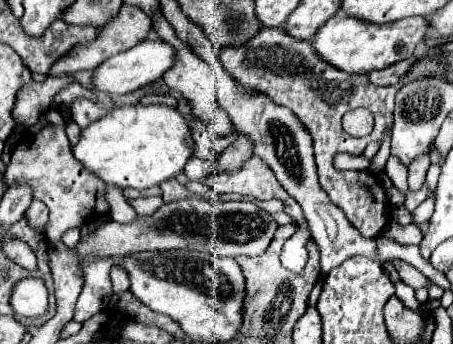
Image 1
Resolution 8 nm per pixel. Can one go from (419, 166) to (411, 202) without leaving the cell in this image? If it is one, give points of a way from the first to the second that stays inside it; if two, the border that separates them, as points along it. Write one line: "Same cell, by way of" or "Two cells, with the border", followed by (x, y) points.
Two cells, with the border (409, 189), (412, 189), (413, 191), (418, 191), (421, 189), (424, 182), (427, 181)

